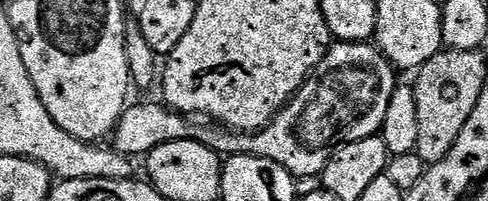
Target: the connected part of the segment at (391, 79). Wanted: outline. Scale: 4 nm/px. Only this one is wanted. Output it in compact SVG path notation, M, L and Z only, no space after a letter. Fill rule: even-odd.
M333 41L328 47L326 56L312 69L312 74L302 84L297 94L283 106L270 125L255 132L233 132L229 127L215 120L197 120L195 117L179 113L167 105L156 102L144 102L141 106L129 105L120 118L120 125L114 131L114 149L117 154L133 156L148 155L151 150L167 142L195 138L196 141L206 144L211 150L221 156L233 154L253 154L266 160L274 160L274 164L282 164L297 180L323 175L324 166L328 162L330 151L345 142L371 138L381 133L386 120L386 108L390 108L390 96L394 96L398 85L398 71L385 58L379 46L371 41L366 42L338 42Z

